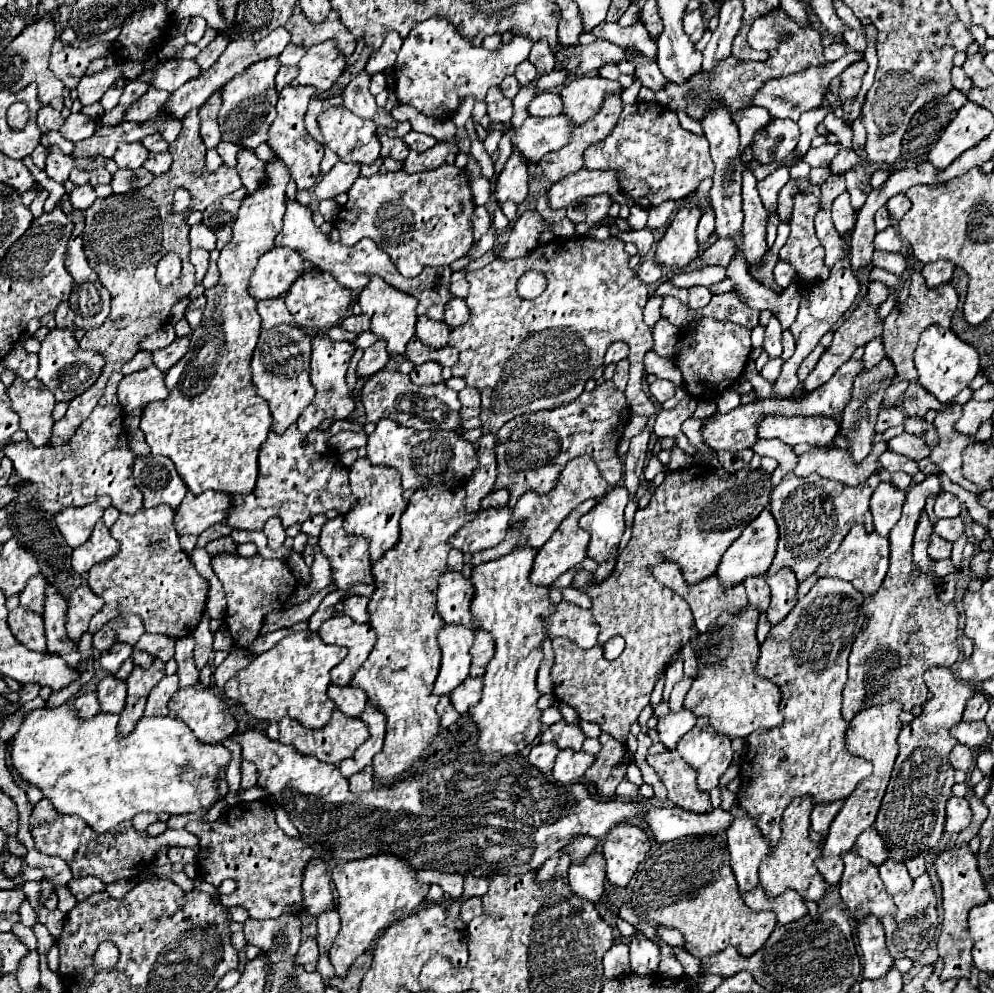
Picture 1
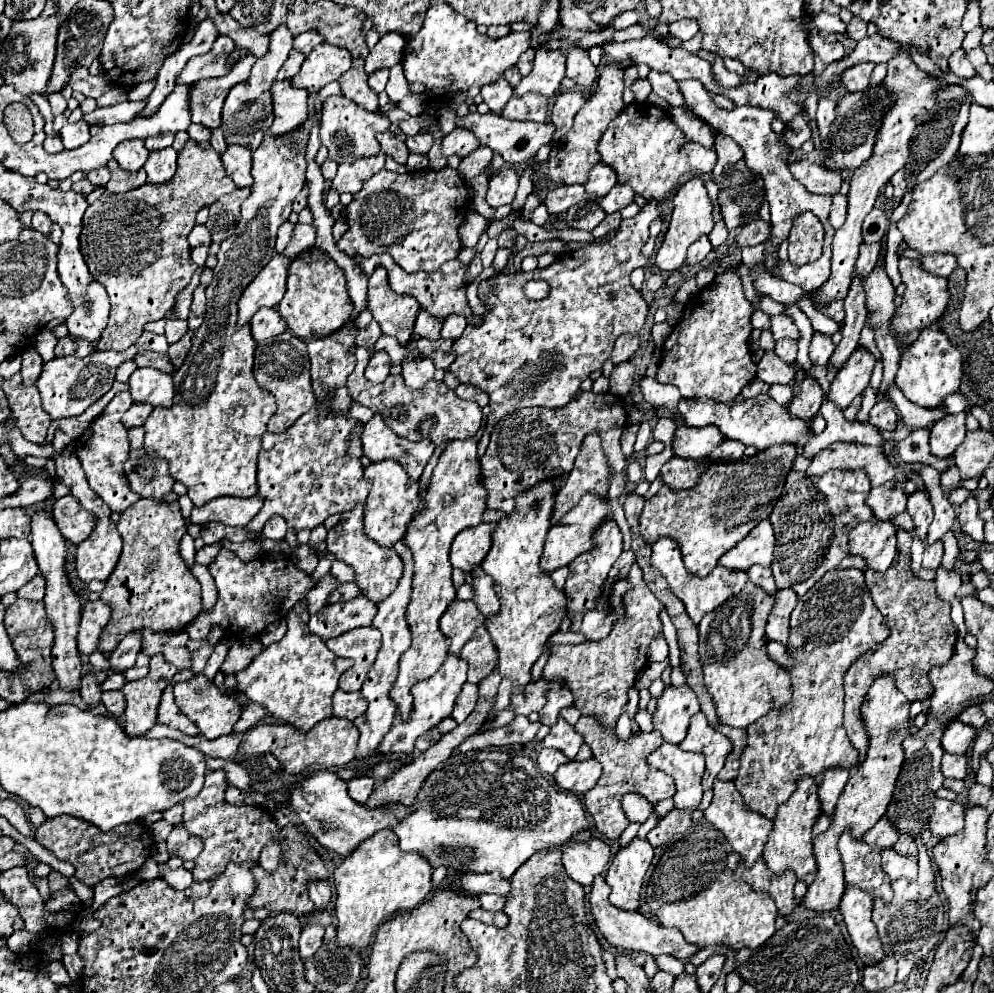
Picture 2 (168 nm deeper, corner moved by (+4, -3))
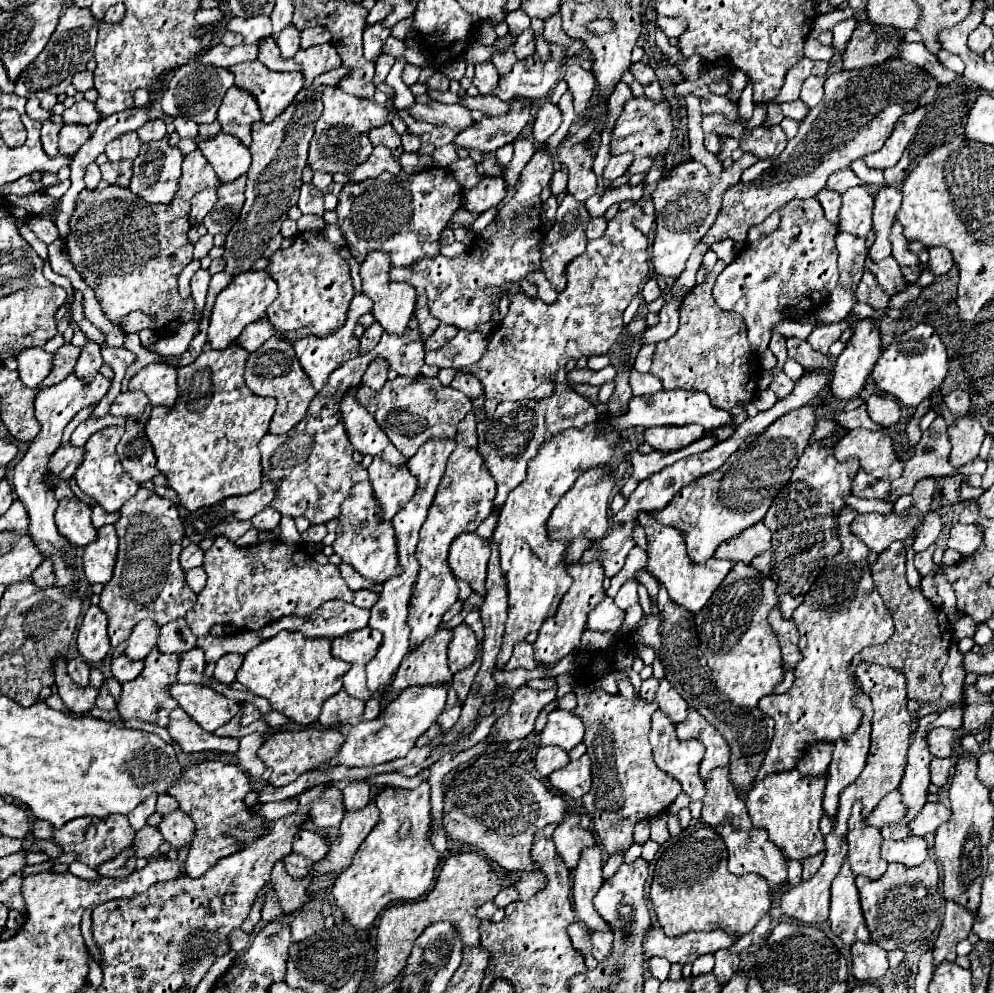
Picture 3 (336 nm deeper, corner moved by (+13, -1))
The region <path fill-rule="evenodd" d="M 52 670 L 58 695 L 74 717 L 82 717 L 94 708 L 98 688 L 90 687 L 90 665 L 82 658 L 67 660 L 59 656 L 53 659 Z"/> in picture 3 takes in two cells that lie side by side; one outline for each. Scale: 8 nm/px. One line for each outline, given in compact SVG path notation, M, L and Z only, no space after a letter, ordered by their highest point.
M59 656L53 659L54 683L65 707L74 717L82 717L84 713L94 708L99 689L74 685L67 671L67 664L68 660L65 657Z
M82 658L68 660L67 671L74 685L90 687L90 665Z

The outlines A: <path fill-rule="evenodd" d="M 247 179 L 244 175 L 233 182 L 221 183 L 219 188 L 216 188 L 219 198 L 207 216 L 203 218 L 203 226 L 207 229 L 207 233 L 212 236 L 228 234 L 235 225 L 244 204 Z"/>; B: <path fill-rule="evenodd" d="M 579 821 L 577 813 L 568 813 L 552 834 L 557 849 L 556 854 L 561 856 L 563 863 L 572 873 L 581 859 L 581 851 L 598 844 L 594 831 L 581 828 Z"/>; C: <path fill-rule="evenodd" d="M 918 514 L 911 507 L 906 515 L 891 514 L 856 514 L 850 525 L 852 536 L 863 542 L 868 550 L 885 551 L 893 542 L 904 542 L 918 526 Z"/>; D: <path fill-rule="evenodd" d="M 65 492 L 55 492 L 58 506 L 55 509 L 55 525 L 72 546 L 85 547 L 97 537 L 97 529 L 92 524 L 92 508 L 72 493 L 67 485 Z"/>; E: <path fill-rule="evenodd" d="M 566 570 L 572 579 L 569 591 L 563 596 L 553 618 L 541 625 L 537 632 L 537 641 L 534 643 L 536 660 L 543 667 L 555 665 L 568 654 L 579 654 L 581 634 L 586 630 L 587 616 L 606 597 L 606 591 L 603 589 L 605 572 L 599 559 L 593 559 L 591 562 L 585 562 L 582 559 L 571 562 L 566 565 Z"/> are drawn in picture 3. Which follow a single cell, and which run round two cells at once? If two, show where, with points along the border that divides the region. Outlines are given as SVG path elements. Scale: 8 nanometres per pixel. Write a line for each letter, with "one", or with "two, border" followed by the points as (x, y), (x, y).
A: one
B: one
C: one
D: one
E: one

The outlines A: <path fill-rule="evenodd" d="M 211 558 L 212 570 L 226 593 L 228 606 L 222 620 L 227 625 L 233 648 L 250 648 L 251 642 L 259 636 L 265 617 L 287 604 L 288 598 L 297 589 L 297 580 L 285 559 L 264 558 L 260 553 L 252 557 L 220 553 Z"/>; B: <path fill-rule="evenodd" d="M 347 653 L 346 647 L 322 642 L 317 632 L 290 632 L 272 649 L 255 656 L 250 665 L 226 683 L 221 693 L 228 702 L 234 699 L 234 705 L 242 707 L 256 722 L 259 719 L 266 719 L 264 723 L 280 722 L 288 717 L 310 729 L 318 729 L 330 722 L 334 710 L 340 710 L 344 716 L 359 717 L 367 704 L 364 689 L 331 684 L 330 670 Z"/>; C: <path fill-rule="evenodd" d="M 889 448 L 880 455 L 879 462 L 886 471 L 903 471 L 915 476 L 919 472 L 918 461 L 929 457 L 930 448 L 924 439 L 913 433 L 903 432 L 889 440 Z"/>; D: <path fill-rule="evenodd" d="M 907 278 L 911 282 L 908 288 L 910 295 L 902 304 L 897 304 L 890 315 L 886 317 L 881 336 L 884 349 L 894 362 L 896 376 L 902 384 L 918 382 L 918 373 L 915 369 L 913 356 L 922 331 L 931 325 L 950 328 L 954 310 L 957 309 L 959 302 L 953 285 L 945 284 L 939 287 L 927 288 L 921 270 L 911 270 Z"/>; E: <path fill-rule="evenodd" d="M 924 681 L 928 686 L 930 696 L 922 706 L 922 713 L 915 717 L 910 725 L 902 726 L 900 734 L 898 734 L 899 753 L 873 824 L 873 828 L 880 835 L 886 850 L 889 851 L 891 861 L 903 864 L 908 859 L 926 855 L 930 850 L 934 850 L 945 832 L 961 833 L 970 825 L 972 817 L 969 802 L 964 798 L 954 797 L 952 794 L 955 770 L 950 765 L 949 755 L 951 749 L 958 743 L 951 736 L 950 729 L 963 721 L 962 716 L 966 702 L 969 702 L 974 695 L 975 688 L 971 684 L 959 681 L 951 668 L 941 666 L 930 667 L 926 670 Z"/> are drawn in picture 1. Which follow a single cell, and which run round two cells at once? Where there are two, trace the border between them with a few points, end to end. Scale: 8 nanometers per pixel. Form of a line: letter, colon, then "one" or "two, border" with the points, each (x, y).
A: one
B: two, border (331, 684), (326, 689), (326, 694), (334, 703), (335, 709)
C: two, border (889, 448), (895, 452), (905, 454), (917, 462)
D: one
E: two, border (952, 795), (945, 803), (945, 831)

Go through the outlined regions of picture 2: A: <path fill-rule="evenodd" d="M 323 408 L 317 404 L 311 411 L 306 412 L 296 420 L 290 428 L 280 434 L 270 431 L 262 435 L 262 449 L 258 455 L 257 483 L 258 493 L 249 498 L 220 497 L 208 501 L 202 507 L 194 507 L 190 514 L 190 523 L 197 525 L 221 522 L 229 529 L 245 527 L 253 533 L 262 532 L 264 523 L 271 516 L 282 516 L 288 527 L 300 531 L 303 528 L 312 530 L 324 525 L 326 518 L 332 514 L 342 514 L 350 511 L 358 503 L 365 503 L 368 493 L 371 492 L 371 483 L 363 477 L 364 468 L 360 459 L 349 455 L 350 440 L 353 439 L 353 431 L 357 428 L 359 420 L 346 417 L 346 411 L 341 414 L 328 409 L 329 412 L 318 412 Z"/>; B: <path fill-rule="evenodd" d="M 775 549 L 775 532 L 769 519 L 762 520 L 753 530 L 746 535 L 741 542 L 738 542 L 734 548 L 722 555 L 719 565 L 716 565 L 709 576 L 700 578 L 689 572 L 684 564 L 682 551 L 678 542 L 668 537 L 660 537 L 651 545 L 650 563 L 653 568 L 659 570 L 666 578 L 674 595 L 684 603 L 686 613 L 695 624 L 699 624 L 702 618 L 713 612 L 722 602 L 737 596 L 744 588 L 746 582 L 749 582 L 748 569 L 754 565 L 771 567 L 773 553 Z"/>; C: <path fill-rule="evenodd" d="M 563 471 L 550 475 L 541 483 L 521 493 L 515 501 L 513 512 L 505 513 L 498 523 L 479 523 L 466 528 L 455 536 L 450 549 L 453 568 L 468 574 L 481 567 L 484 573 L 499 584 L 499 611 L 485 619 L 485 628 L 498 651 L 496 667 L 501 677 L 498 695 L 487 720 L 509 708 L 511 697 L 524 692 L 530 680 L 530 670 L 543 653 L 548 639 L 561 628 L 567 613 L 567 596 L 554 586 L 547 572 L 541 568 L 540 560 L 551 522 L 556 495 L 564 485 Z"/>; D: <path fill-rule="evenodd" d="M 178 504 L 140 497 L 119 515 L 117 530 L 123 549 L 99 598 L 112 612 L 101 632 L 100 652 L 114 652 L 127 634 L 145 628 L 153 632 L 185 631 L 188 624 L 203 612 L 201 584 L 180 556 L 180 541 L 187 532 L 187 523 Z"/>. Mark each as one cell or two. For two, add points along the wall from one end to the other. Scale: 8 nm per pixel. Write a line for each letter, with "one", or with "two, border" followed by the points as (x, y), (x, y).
A: two, border (257, 495), (259, 494), (262, 497), (263, 503), (245, 527)
B: two, border (719, 565), (733, 569), (746, 571)
C: two, border (496, 523), (490, 535), (489, 549), (479, 563), (480, 566)
D: one

